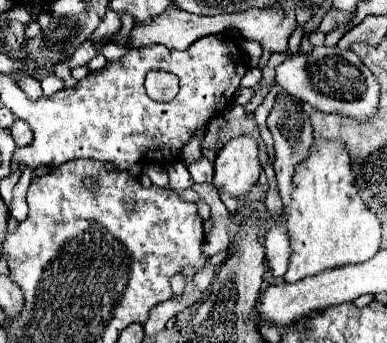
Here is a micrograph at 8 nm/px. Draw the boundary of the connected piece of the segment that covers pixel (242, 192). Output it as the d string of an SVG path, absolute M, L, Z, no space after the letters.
M238 136L230 140L216 156L214 186L236 198L246 198L258 182L262 166L258 162L258 140Z

